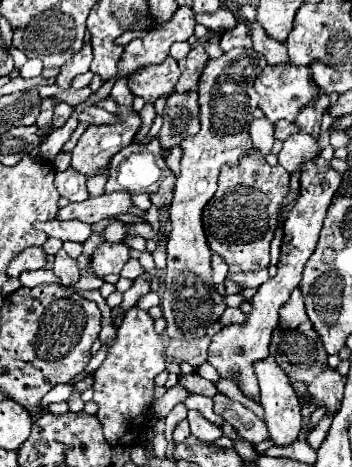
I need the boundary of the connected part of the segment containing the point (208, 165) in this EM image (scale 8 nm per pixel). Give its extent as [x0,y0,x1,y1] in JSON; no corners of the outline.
[160,48,260,338]

